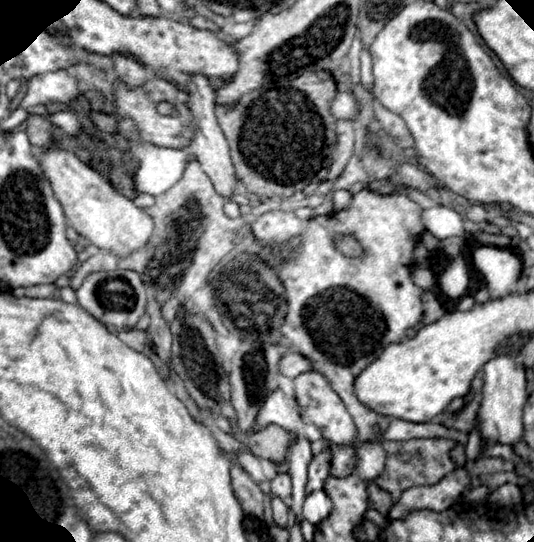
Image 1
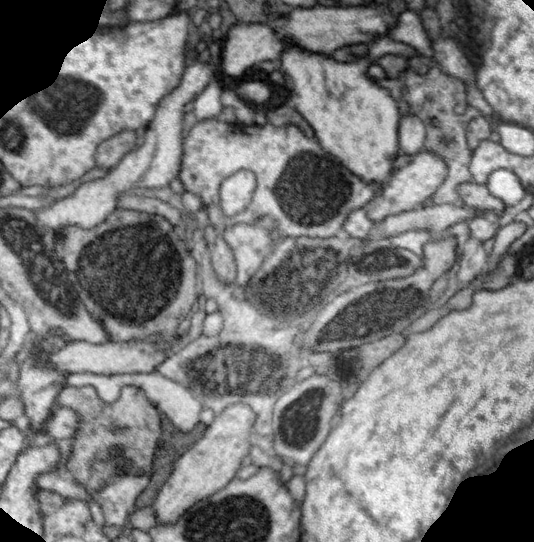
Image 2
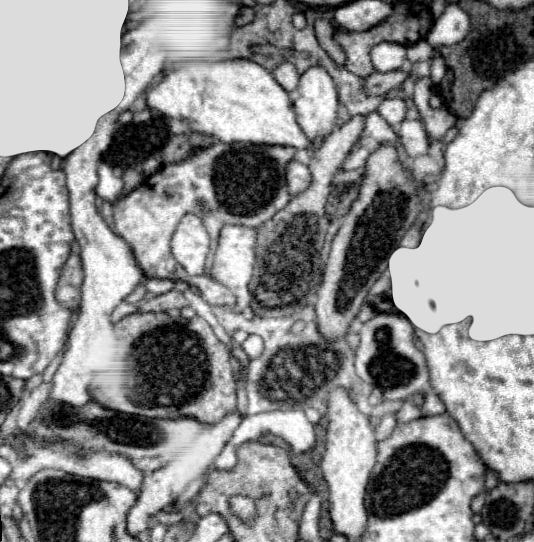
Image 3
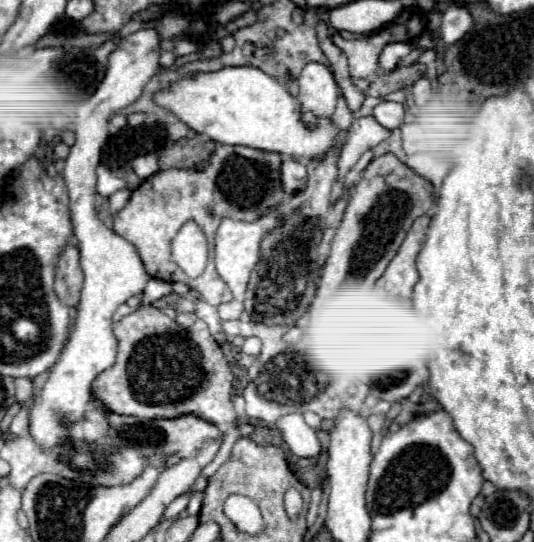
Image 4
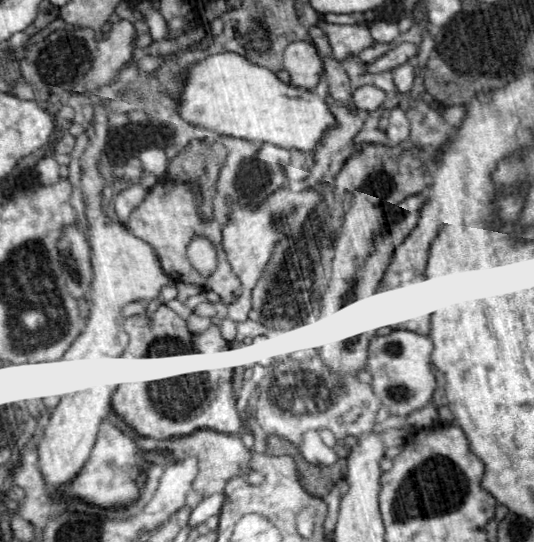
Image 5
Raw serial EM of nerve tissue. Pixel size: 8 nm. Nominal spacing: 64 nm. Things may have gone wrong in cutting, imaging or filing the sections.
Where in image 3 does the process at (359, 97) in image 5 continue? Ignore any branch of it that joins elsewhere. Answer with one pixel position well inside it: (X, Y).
(393, 111)

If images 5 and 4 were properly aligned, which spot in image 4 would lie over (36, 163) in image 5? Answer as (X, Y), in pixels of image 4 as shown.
(26, 174)

